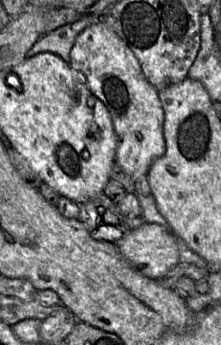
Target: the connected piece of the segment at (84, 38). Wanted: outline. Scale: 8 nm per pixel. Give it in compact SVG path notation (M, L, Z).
M98 21L85 28L77 36L70 52L69 64L85 76L89 90L104 103L110 113L117 137L116 162L134 180L147 175L154 160L166 152L163 132L164 110L158 91L145 77L133 51L112 29L102 21Z

